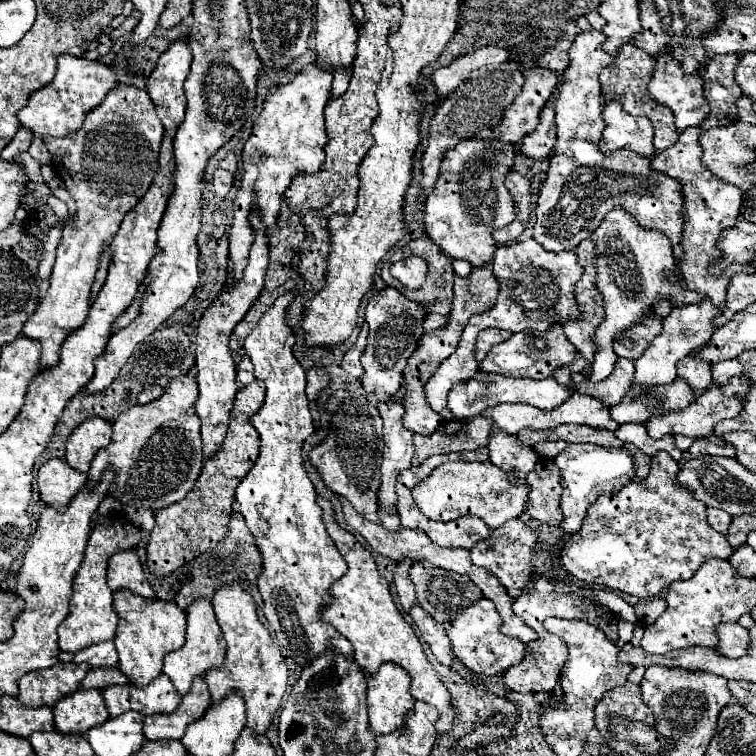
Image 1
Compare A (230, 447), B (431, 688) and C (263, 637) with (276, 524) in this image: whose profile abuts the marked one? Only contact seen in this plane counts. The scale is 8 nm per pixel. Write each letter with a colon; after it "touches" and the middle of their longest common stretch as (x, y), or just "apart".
A: touches (257, 435)
B: touches (335, 580)
C: touches (279, 646)

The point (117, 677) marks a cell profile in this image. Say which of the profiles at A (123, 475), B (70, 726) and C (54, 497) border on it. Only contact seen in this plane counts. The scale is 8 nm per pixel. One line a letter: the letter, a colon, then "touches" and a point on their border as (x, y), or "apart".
A: apart
B: touches (90, 689)
C: apart

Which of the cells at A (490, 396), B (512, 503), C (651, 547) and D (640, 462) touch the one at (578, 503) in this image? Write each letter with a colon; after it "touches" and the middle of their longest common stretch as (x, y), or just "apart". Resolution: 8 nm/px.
A: apart
B: apart
C: touches (596, 501)
D: touches (632, 460)

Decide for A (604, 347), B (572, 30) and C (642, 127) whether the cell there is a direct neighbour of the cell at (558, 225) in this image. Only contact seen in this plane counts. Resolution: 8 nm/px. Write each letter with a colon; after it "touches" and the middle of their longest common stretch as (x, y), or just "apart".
A: touches (638, 226)
B: touches (568, 52)
C: touches (616, 149)

